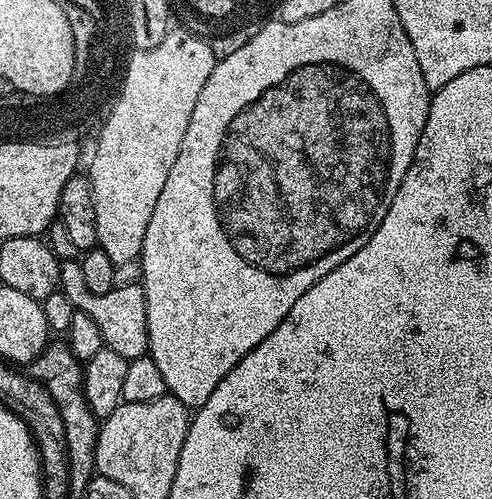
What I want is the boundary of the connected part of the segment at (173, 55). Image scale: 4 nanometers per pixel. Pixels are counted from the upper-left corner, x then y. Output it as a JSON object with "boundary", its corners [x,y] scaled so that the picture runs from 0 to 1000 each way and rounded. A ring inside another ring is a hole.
{"boundary":[[[333,72],[319,80],[309,98],[276,98],[285,114],[268,122],[268,146],[260,146],[260,178],[252,178],[252,202],[226,228],[220,255],[211,265],[211,283],[193,289],[195,309],[187,315],[187,333],[175,341],[175,353],[187,365],[191,391],[191,449],[199,455],[199,497],[215,503],[234,531],[264,527],[283,517],[289,487],[297,479],[297,455],[305,455],[305,431],[329,391],[337,351],[362,319],[386,230],[394,230],[394,206],[402,206],[402,162],[386,158],[378,146],[366,150],[366,98],[362,82],[341,82]]]}

